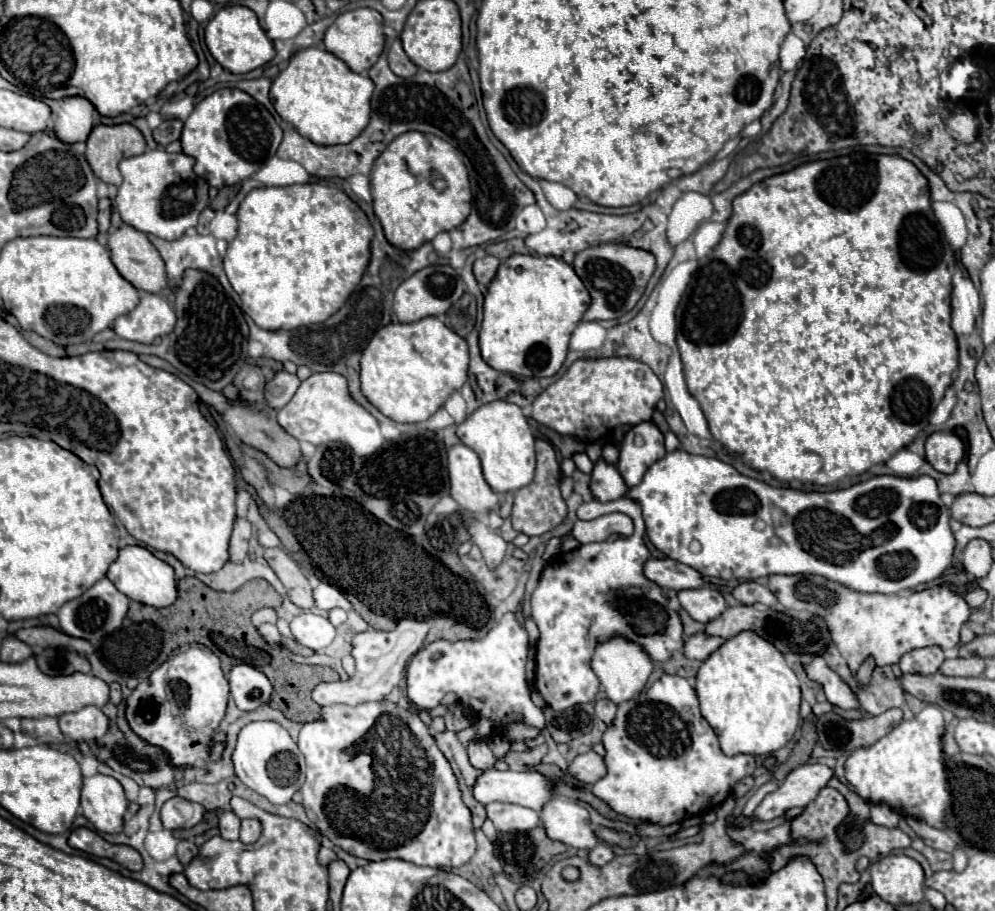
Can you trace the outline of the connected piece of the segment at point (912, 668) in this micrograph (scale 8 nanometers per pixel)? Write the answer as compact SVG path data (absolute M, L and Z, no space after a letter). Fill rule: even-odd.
M921 647L921 649L913 649L907 651L901 661L899 667L903 673L923 673L923 675L931 675L939 669L939 665L945 661L945 653L941 651L941 647Z

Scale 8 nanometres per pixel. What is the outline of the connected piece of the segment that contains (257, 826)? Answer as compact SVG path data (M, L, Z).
M243 819L241 821L241 843L249 845L249 843L255 843L261 835L261 823L255 821L255 819Z

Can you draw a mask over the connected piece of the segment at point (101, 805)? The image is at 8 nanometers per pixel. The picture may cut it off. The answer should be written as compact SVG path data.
M97 773L83 781L81 809L99 833L121 831L127 805L129 801L117 779Z

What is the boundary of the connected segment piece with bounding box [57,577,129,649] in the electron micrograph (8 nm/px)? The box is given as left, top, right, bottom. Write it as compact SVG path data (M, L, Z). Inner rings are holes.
M105 577L101 581L97 581L91 589L87 589L81 597L67 601L57 617L59 617L59 625L63 629L63 633L71 635L71 637L79 637L79 639L87 639L95 649L101 645L101 641L113 633L117 627L121 627L123 617L127 615L129 609L129 599L115 589L115 585Z

